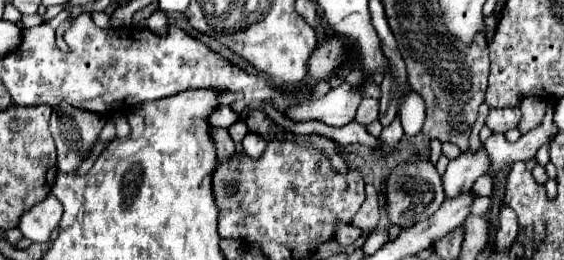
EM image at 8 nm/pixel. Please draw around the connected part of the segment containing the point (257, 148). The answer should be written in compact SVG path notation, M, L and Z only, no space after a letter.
M247 133L243 139L243 151L247 157L259 159L265 151L265 141L261 141L261 137L253 137L253 133Z

